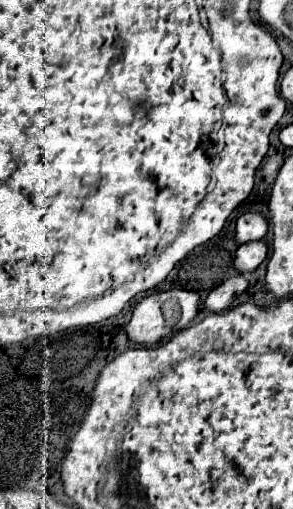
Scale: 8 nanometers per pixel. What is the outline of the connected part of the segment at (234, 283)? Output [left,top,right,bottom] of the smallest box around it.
[205,276,247,312]

